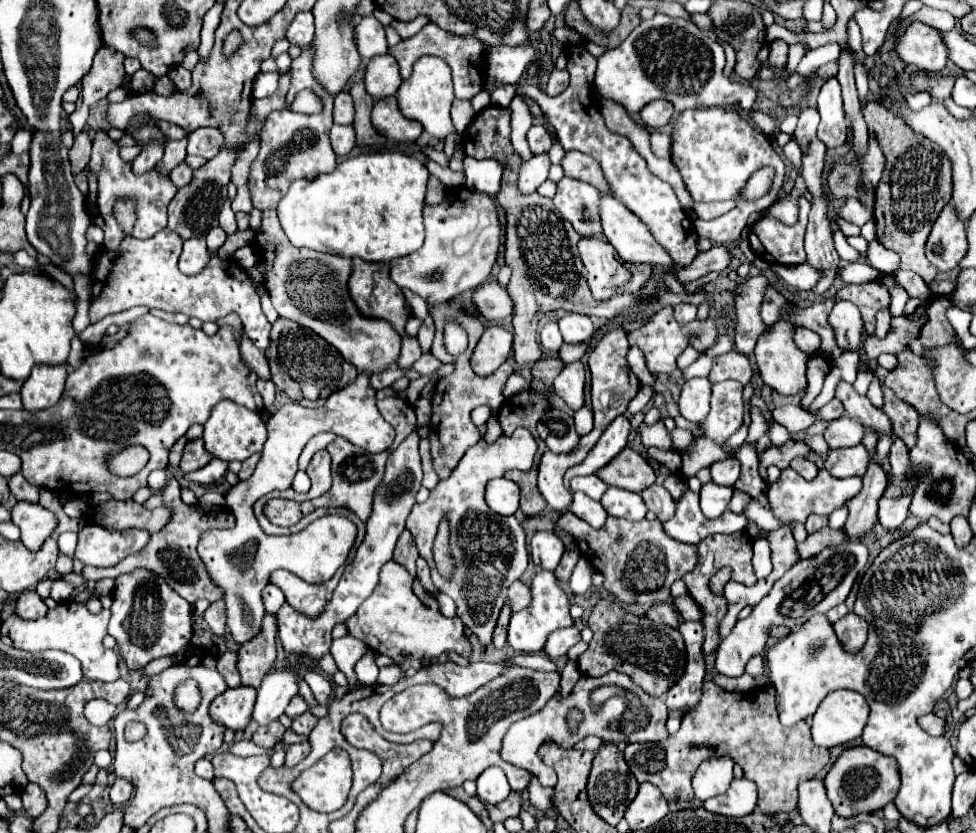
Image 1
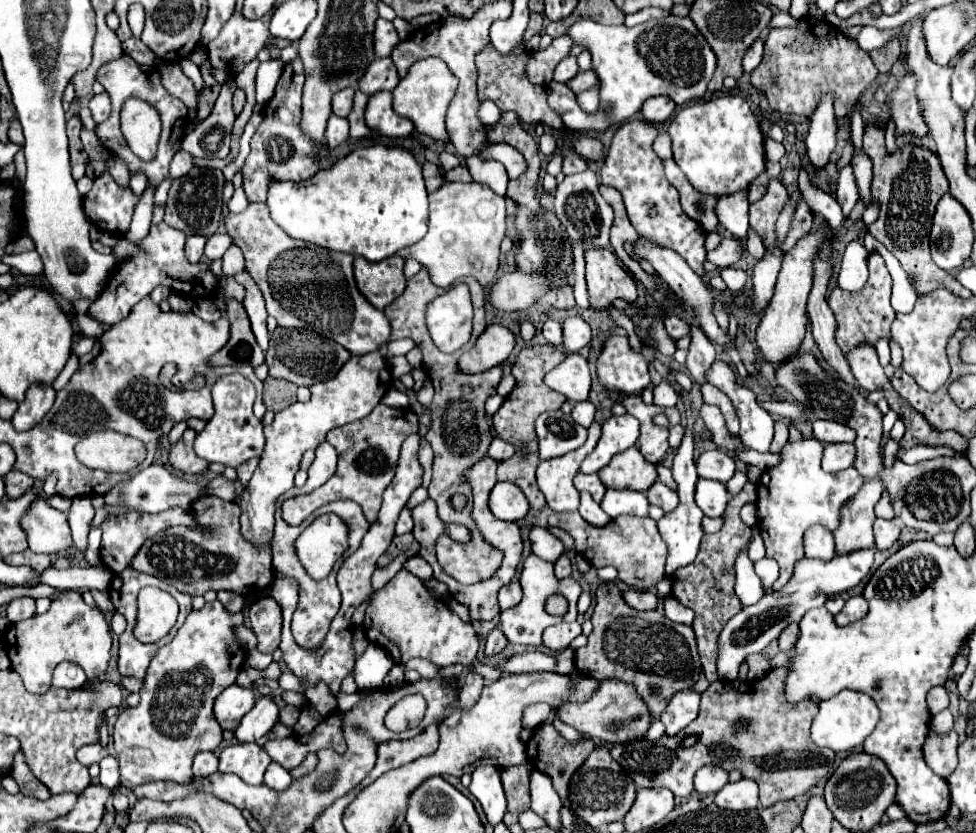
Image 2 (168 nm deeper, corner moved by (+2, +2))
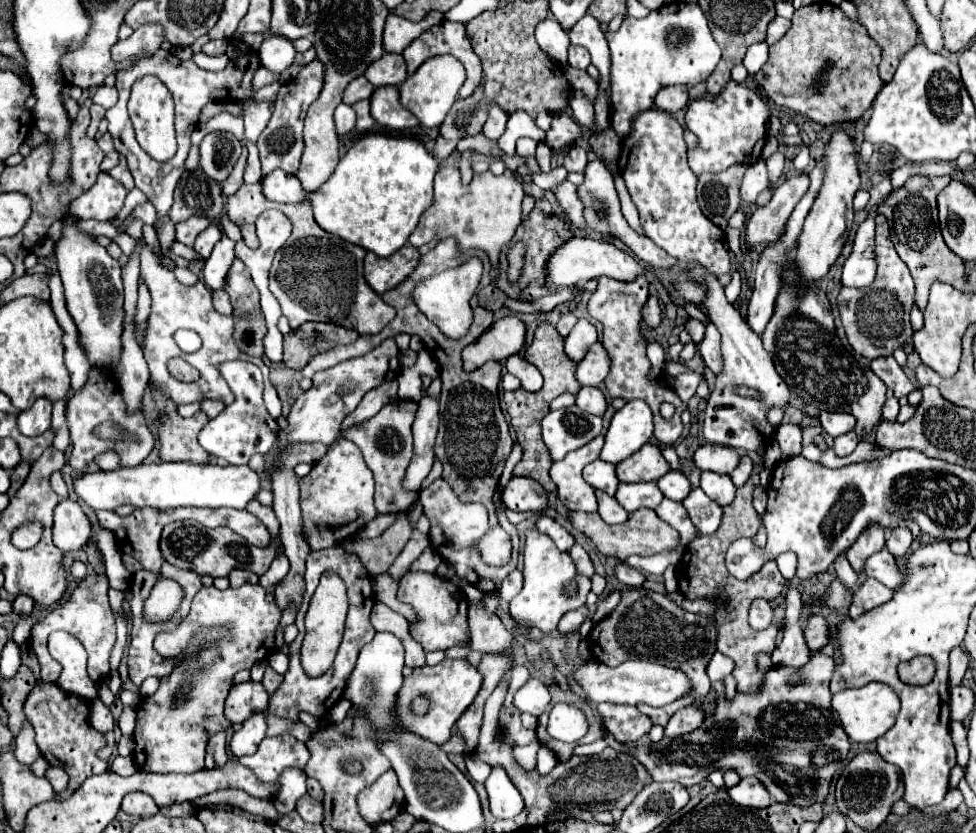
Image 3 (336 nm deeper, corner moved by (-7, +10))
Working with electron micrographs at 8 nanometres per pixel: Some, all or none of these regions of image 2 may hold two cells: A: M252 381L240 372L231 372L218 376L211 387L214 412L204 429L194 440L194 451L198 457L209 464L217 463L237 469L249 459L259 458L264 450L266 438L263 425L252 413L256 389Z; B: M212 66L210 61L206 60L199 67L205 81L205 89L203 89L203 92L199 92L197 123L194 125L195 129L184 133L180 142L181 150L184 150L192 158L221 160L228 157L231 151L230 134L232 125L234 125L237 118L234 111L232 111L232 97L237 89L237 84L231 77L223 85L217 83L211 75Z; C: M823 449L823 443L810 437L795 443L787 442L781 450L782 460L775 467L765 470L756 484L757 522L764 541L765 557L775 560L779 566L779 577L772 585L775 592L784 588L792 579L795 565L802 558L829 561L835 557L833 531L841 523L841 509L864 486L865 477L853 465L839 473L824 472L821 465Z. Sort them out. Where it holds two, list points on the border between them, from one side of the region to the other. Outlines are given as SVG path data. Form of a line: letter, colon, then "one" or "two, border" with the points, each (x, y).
A: one
B: two, border (222, 85), (210, 111), (197, 122)
C: two, border (832, 532), (819, 523), (811, 526), (804, 533), (803, 548), (805, 556)

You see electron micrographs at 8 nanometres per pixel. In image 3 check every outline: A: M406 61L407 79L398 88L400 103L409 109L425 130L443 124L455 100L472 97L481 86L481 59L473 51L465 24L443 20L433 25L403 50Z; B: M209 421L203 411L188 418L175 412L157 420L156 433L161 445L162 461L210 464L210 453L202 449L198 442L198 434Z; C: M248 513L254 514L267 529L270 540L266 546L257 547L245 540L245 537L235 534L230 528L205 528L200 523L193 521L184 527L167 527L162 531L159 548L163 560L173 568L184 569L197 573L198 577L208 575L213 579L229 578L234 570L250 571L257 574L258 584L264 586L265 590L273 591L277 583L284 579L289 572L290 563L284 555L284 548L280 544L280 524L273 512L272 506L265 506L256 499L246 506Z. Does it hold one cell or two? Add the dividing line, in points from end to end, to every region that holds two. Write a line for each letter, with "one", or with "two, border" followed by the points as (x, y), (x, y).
A: two, border (408, 75), (429, 56), (452, 54), (465, 69), (459, 96)
B: one
C: two, border (281, 547), (278, 550), (278, 555), (260, 578)

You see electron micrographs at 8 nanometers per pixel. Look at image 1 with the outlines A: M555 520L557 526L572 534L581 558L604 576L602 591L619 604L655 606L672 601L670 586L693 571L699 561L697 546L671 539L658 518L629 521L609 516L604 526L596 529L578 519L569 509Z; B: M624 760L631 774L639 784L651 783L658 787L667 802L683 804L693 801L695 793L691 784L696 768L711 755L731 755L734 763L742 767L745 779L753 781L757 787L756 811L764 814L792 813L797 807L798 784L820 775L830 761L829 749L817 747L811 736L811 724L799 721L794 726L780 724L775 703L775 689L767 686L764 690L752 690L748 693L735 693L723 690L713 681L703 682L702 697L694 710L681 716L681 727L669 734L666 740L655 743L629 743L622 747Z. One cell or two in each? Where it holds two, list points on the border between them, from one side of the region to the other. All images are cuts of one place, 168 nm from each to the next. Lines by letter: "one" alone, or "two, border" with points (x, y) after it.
A: one
B: one

